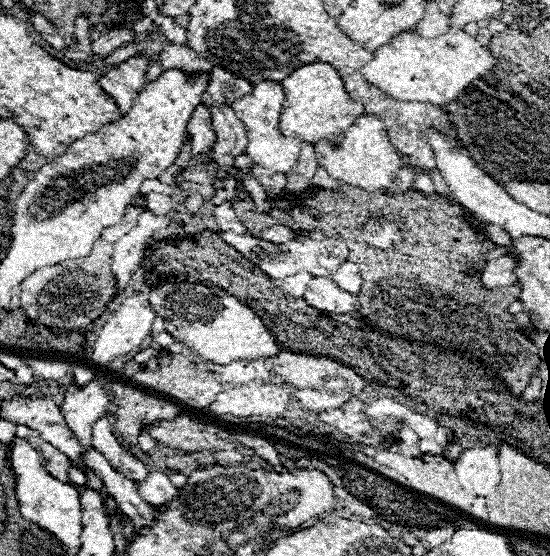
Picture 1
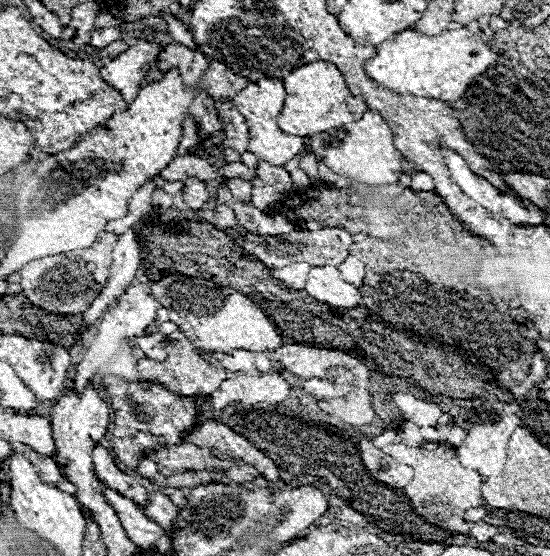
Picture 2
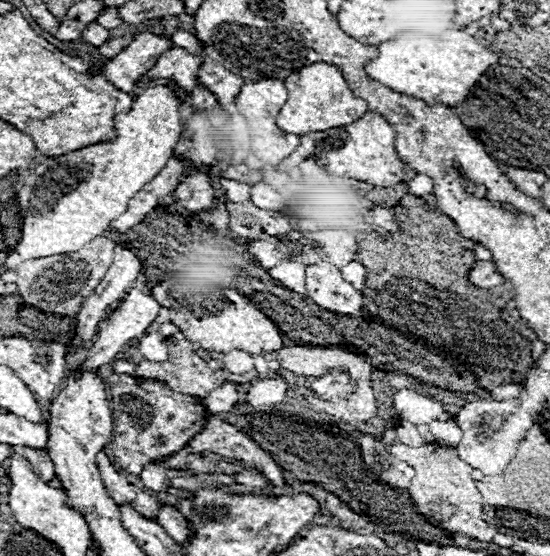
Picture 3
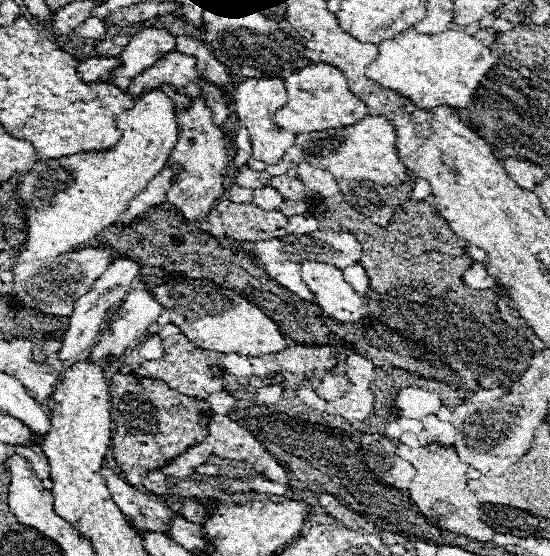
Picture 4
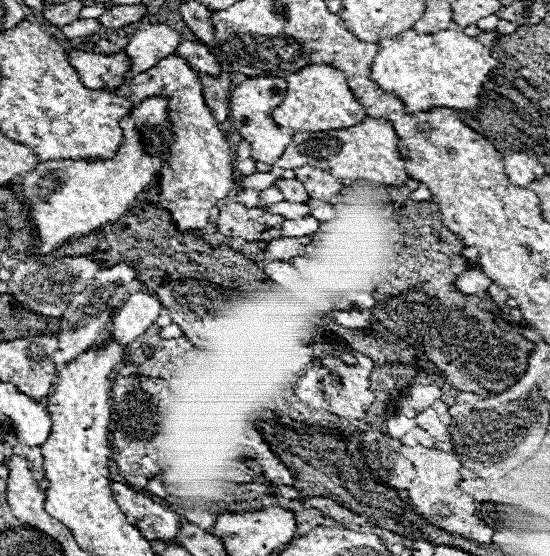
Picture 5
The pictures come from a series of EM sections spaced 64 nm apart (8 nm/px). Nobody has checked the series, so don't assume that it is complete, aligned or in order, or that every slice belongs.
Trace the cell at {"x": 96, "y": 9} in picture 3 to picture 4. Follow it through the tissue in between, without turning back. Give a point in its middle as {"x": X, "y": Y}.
{"x": 72, "y": 15}

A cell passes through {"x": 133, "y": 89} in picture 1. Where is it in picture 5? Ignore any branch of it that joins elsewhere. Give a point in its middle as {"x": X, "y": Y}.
{"x": 152, "y": 43}

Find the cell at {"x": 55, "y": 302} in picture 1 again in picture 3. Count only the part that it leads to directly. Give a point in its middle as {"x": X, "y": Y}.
{"x": 58, "y": 285}

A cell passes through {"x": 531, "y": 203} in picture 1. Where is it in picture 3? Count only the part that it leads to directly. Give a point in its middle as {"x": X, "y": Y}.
{"x": 530, "y": 181}

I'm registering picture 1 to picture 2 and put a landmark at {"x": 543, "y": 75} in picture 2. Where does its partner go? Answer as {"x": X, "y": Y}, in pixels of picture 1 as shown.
{"x": 542, "y": 79}

